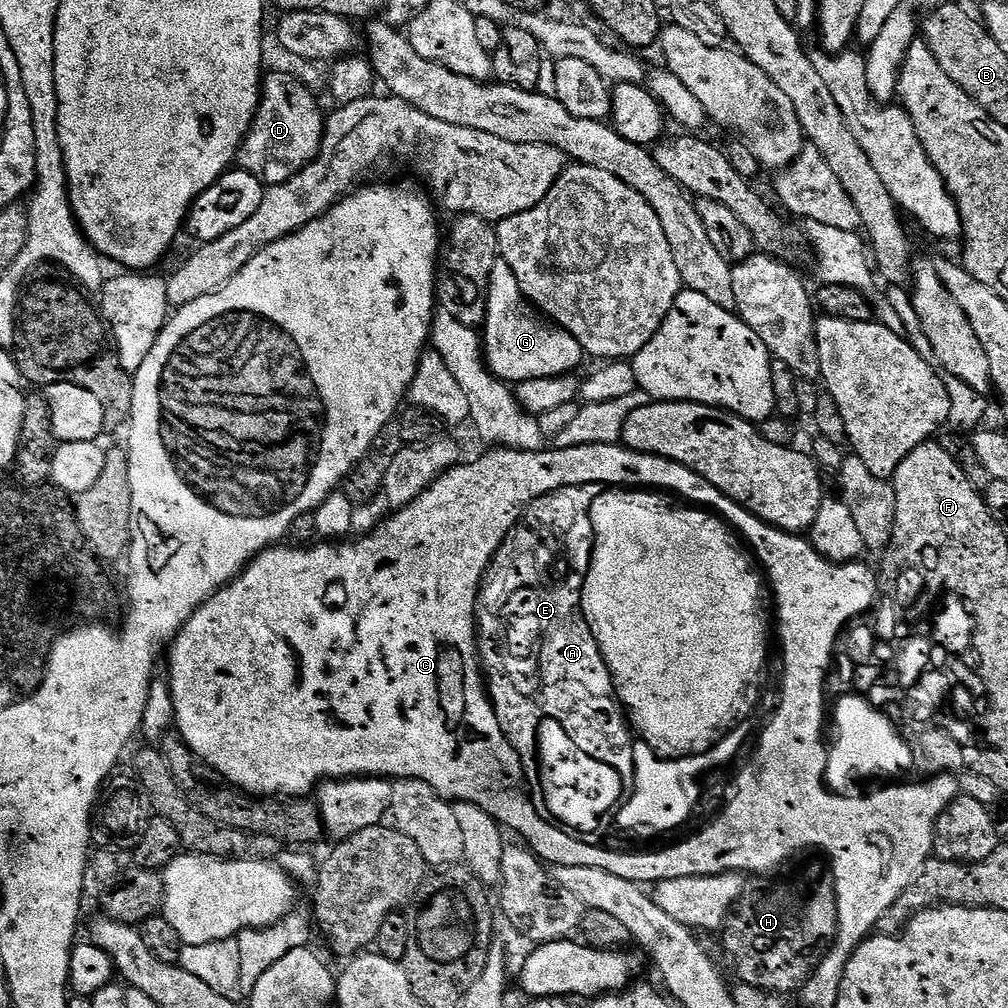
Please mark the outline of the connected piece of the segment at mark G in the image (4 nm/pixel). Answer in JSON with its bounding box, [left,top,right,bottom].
[482,258,586,386]

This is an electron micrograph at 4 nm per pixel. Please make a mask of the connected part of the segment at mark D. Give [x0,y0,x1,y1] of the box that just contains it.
[235,72,326,186]

